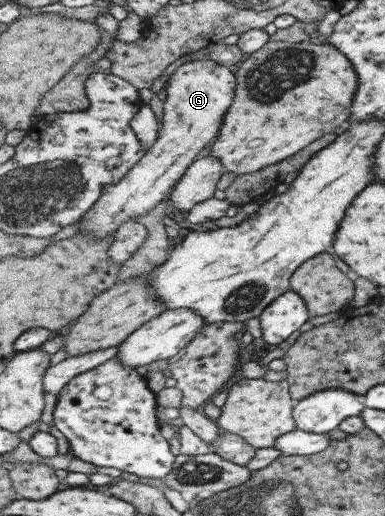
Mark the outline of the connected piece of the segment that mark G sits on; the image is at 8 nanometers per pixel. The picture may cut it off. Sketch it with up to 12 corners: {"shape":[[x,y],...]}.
{"shape":[[208,59],[170,75],[158,140],[81,219],[94,239],[171,195],[217,139],[237,75]]}

